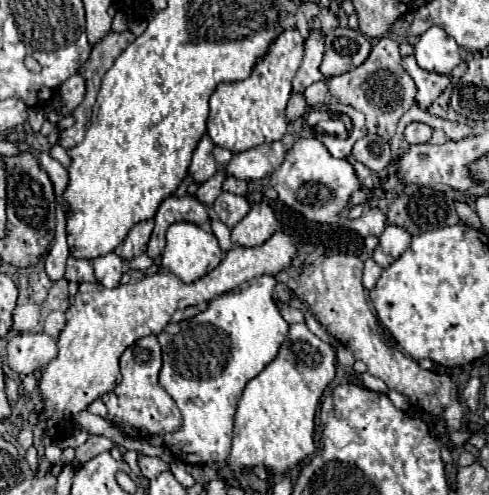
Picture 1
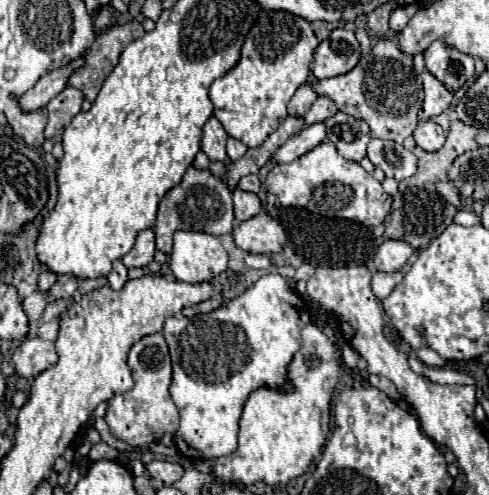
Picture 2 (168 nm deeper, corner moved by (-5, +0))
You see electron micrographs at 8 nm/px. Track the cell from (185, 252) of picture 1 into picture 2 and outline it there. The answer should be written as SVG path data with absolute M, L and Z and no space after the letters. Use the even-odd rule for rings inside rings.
M177 231L169 267L177 281L207 283L227 271L229 255L219 237L197 231Z

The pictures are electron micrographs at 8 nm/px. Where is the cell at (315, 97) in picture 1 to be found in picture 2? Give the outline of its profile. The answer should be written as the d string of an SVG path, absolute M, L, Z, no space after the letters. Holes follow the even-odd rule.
M317 97L311 111L307 111L307 115L305 115L305 123L313 125L313 123L319 123L319 121L325 121L325 119L333 117L335 113L337 113L337 107L335 107L335 103L331 103L331 99Z

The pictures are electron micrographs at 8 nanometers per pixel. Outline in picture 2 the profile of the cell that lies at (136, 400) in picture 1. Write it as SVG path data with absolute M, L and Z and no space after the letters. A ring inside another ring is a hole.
M161 333L139 339L129 353L129 367L133 373L135 387L123 395L115 395L109 401L105 421L115 439L129 445L149 445L159 441L165 433L175 435L179 429L179 411L169 395L171 385L171 359L169 349Z

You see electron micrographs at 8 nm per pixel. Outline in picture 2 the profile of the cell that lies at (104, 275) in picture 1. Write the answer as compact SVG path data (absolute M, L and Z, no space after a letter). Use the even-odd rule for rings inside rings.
M117 259L115 263L113 263L113 271L107 275L107 281L109 281L109 285L111 285L111 289L115 289L115 291L119 291L119 289L123 289L123 285L127 283L127 267Z

